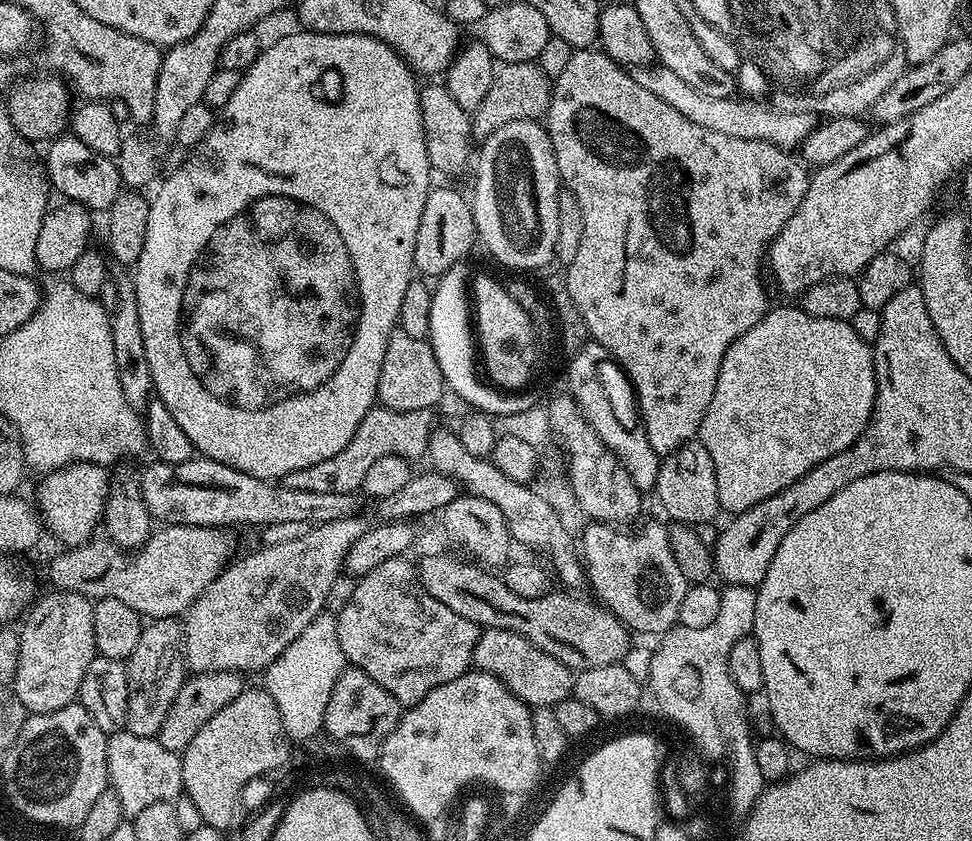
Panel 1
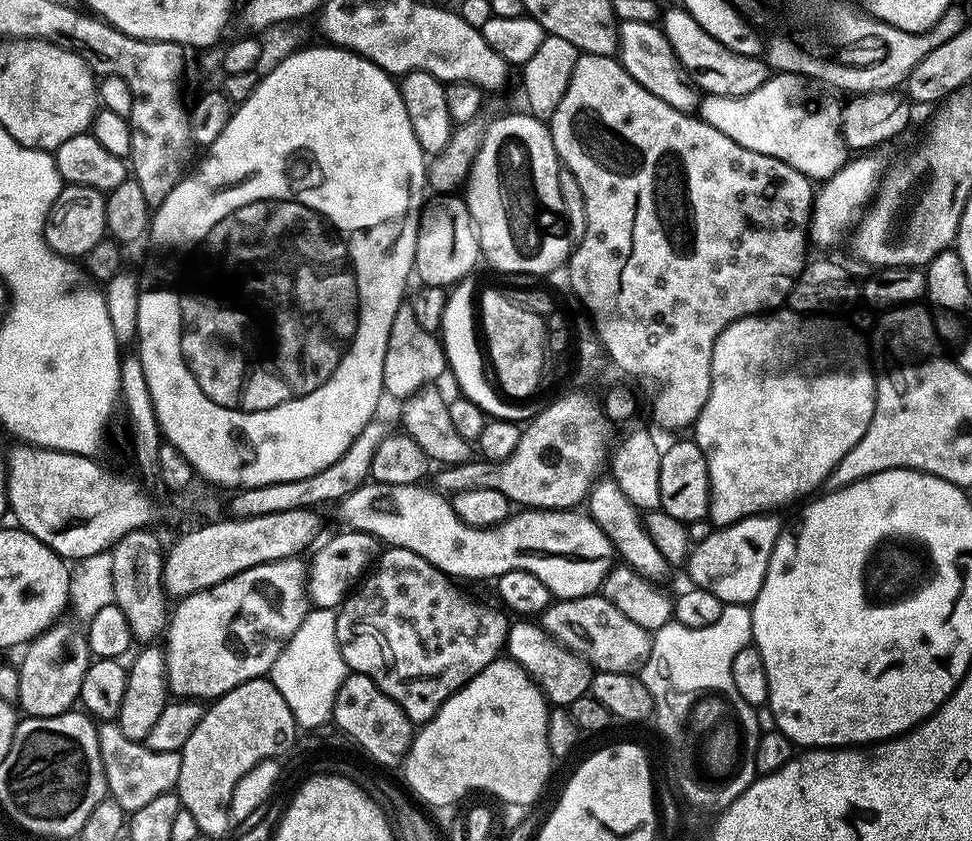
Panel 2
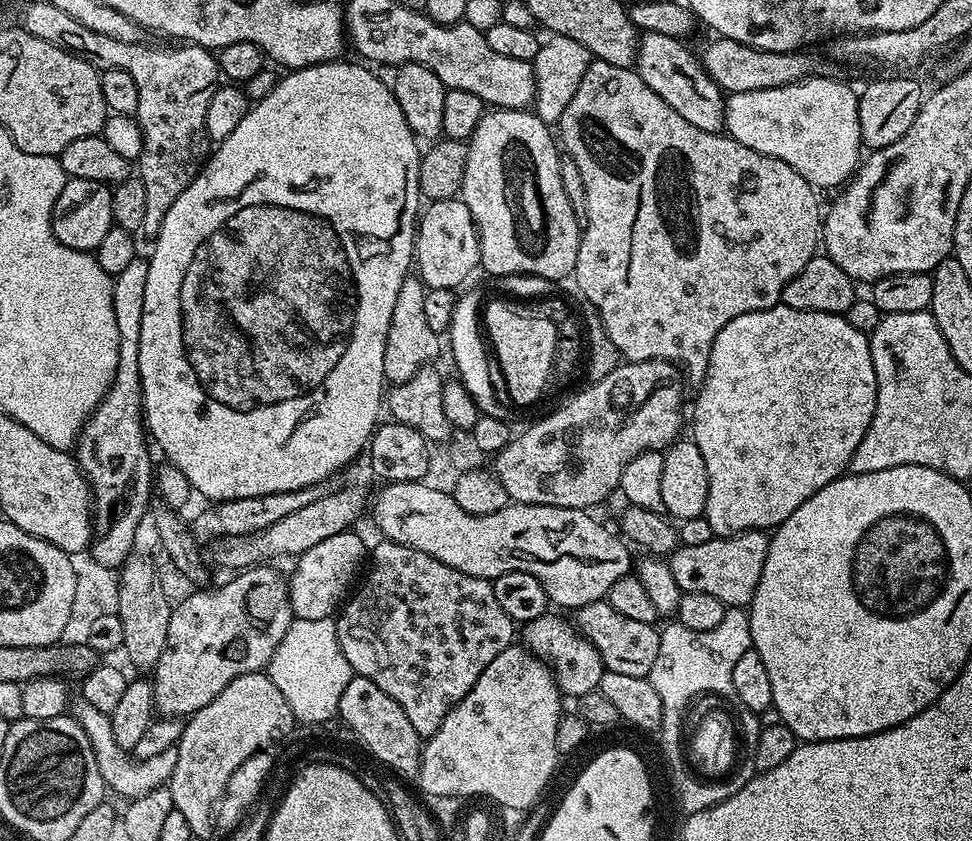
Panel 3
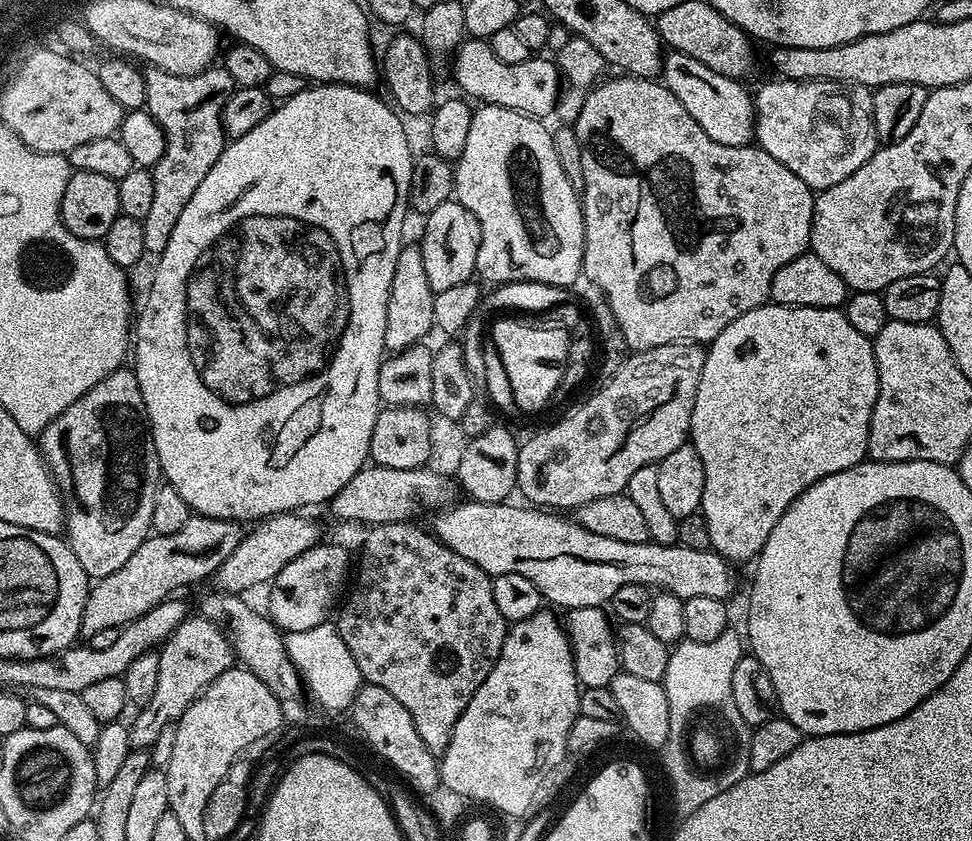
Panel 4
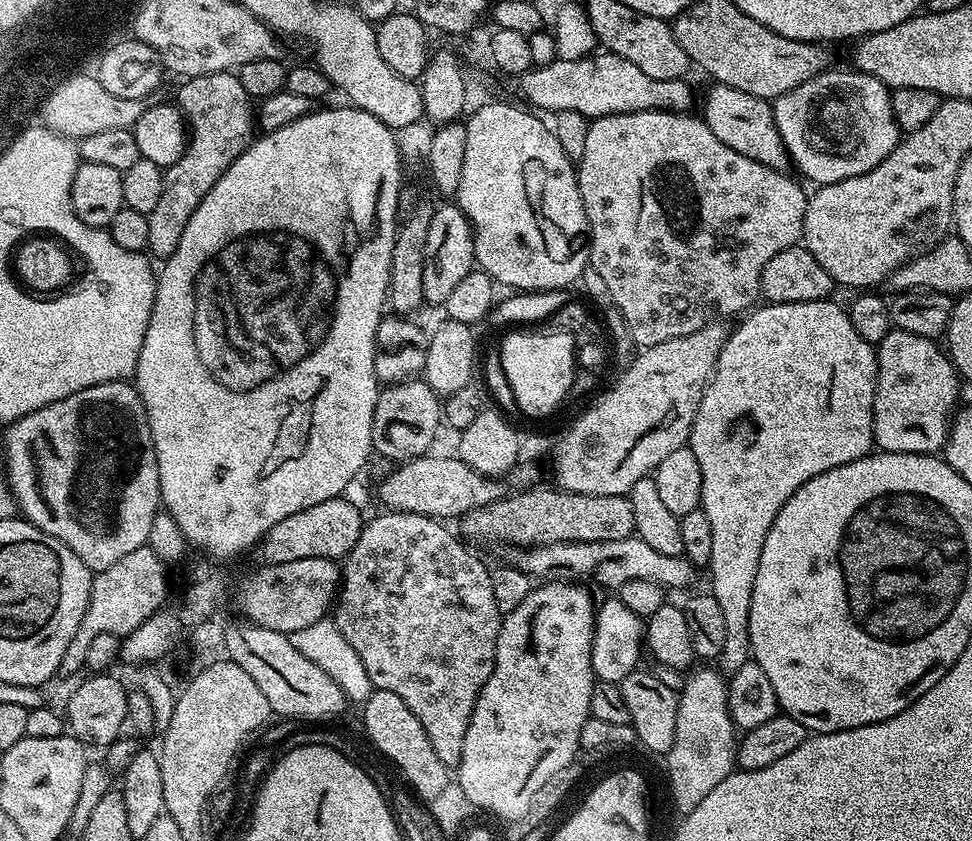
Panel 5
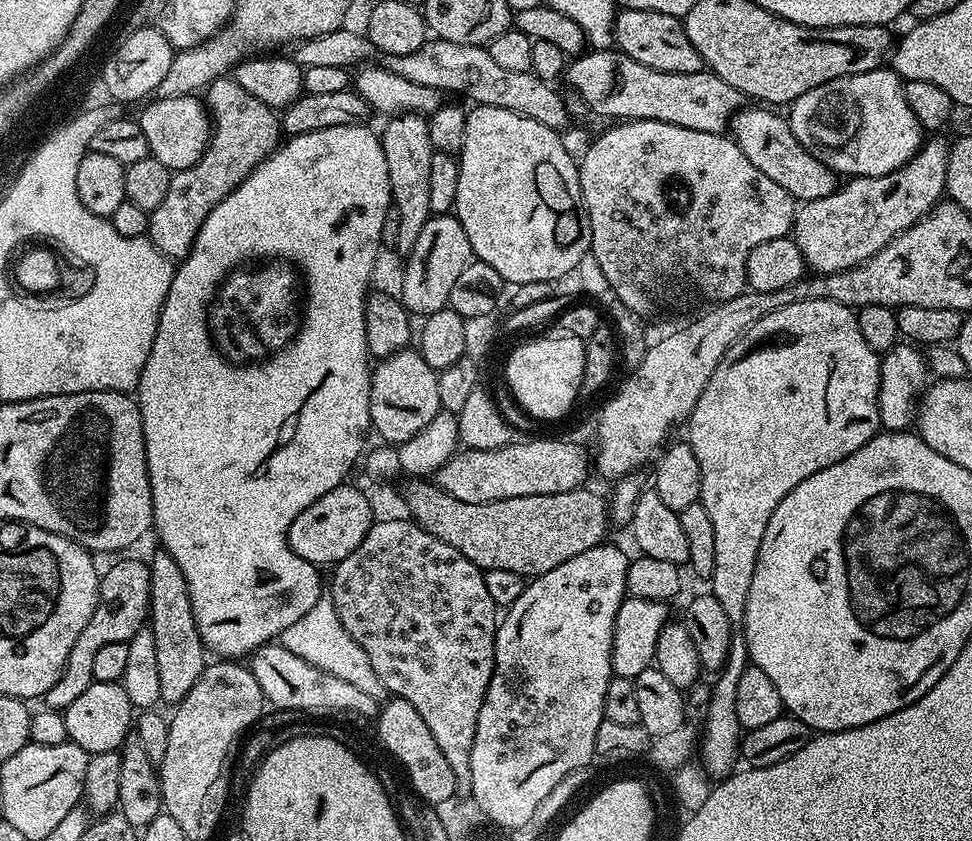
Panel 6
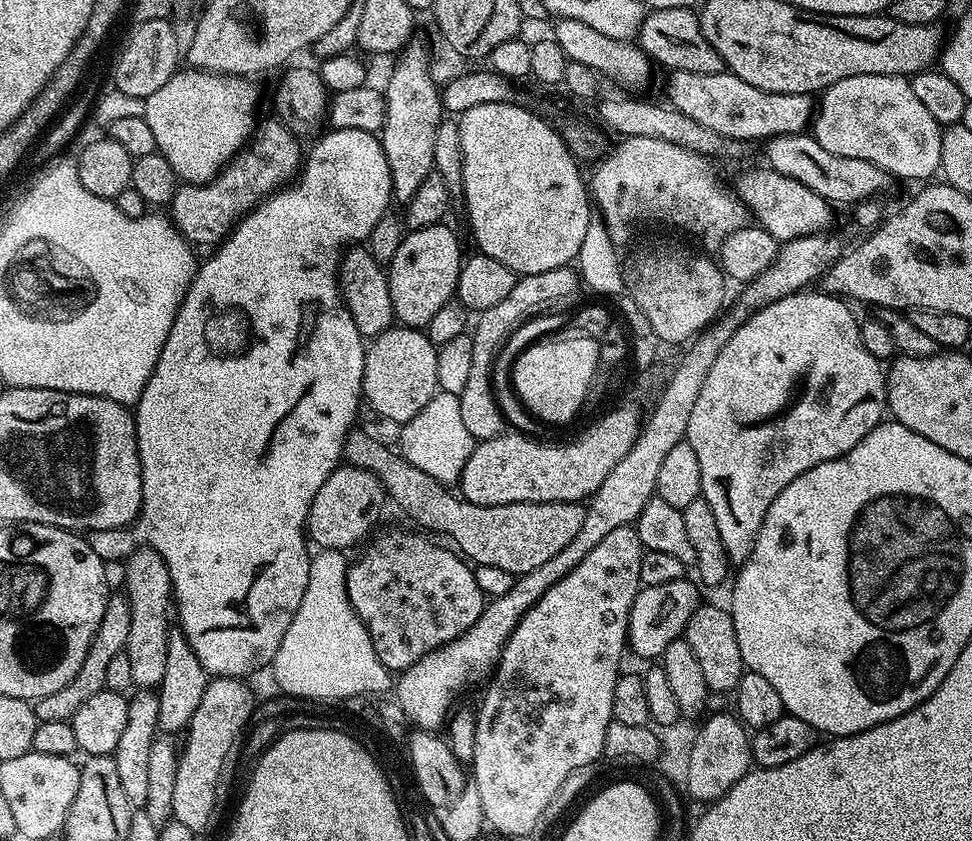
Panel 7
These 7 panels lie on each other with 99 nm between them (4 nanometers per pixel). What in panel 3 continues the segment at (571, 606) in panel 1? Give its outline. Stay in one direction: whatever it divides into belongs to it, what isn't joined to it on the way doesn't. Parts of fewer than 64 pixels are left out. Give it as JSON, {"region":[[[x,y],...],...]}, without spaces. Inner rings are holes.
{"region":[[[607,599],[595,600],[575,609],[574,623],[579,628],[580,635],[596,647],[607,671],[642,678],[648,677],[650,670],[654,670],[661,634],[661,629],[656,624],[638,622],[634,618],[626,618],[626,614],[618,614],[618,610],[614,610]]]}

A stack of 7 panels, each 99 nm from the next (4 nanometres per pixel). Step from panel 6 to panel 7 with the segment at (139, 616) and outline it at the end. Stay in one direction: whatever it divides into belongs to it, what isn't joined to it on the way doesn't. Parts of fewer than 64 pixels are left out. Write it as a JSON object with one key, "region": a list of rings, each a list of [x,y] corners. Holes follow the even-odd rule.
{"region":[[[109,595],[108,605],[102,614],[102,622],[94,634],[94,642],[86,654],[86,662],[82,662],[81,668],[78,669],[78,674],[74,674],[74,676],[70,678],[70,682],[66,682],[66,686],[62,686],[62,690],[54,690],[54,694],[35,701],[34,707],[36,709],[37,721],[71,721],[72,715],[76,713],[78,706],[82,706],[82,702],[87,702],[88,699],[94,698],[94,694],[105,691],[106,669],[110,658],[114,658],[114,654],[118,654],[127,649],[129,634],[130,606],[128,605],[127,595]]]}

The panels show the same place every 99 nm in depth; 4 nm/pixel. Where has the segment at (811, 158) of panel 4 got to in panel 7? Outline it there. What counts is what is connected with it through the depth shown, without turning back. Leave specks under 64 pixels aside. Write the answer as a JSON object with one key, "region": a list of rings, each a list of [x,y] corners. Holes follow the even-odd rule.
{"region":[[[858,74],[834,82],[819,97],[810,132],[830,154],[872,162],[897,181],[928,182],[940,171],[942,126],[914,95],[911,79],[902,76]]]}

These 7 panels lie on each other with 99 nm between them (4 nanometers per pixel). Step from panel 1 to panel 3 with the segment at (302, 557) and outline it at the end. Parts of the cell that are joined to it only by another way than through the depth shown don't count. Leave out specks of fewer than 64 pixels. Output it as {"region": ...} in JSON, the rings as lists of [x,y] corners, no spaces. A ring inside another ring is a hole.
{"region":[[[272,566],[241,571],[221,588],[196,590],[172,609],[166,647],[151,673],[156,712],[164,718],[187,718],[214,702],[234,678],[267,669],[270,658],[294,619],[288,597],[288,581]],[[260,588],[264,600],[272,600],[272,620],[255,620],[248,613],[248,595]]]}

